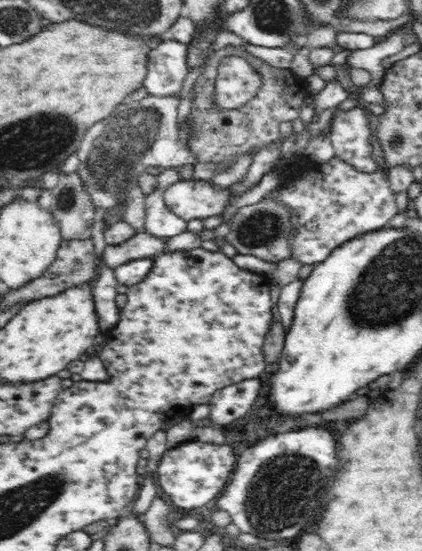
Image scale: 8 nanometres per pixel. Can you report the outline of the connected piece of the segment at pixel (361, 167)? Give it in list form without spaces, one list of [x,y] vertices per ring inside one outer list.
[[[355,106],[350,110],[338,110],[327,134],[334,147],[334,156],[361,174],[376,173],[379,169],[377,161],[371,158],[371,123],[367,118],[371,113],[367,106],[365,108]]]

